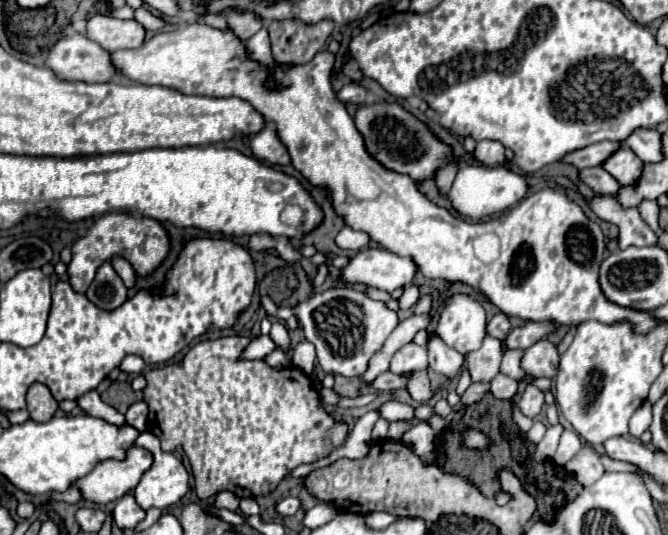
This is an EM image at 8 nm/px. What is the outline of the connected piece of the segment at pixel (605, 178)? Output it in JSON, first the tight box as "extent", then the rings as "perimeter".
{"extent":[579,166,619,194],"perimeter":[[[601,166],[579,170],[579,180],[587,184],[595,194],[615,194],[619,188],[619,182]]]}

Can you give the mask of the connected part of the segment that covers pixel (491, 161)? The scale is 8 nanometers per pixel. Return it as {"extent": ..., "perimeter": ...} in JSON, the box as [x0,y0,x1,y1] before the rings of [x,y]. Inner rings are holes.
{"extent":[471,140,505,166],"perimeter":[[[481,140],[481,142],[477,142],[477,148],[471,156],[473,156],[473,160],[477,160],[485,166],[503,164],[505,162],[505,146],[499,140]]]}

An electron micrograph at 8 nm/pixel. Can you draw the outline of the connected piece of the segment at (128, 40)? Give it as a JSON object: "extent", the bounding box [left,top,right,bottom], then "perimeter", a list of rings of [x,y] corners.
{"extent":[87,14,145,52],"perimeter":[[[97,14],[87,22],[87,38],[109,52],[139,48],[145,40],[145,28],[135,20],[117,20]]]}

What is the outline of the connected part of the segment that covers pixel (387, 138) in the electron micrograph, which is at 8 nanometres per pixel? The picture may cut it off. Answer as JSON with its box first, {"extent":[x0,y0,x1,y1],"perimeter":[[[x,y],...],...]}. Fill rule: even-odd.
{"extent":[353,100,457,182],"perimeter":[[[381,100],[375,104],[363,104],[355,110],[353,122],[363,136],[365,148],[371,158],[375,158],[387,170],[411,176],[415,182],[427,180],[443,166],[457,160],[449,144],[445,144],[425,122],[407,112],[397,102]]]}

